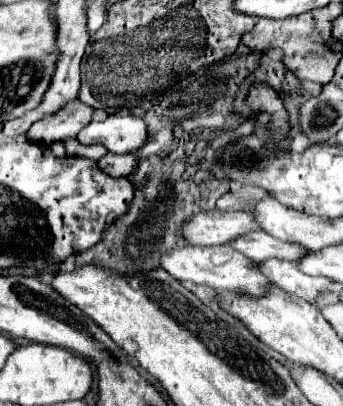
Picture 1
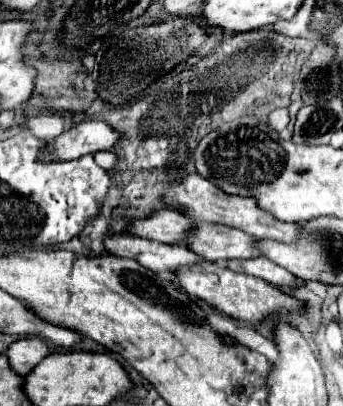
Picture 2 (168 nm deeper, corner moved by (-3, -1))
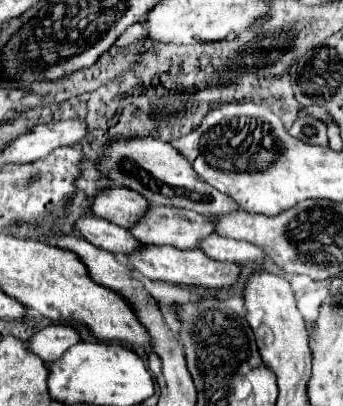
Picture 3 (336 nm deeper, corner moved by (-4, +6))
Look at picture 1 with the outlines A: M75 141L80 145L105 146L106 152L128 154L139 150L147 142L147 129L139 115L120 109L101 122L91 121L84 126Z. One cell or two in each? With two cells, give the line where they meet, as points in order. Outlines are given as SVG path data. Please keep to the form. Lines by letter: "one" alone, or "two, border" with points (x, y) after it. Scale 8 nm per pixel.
A: one

